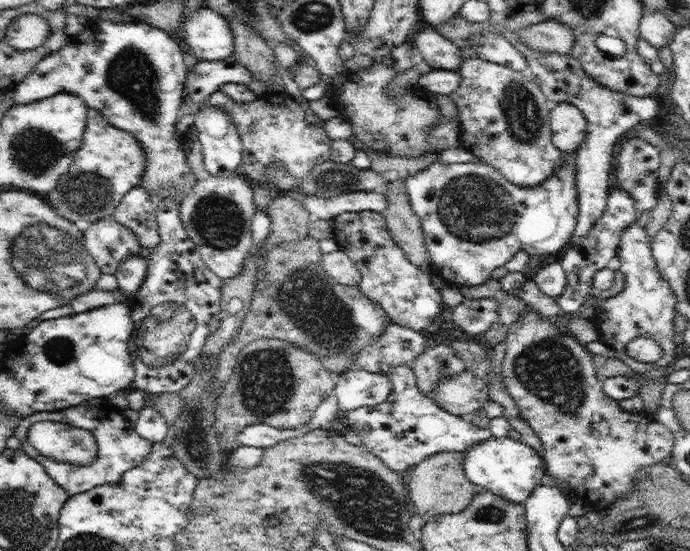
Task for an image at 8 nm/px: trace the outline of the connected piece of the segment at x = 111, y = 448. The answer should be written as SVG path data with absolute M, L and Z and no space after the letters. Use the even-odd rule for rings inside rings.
M107 399L100 406L86 406L85 403L76 406L70 406L62 410L52 412L37 412L30 416L25 416L20 424L15 428L14 436L22 443L21 449L38 461L46 472L52 477L52 480L73 494L83 493L93 489L96 486L105 485L106 483L115 483L122 478L122 473L137 467L150 454L154 442L142 438L134 430L134 422L128 420L123 410L113 406ZM52 421L58 424L72 425L81 431L94 434L99 453L92 464L86 466L76 466L68 462L56 462L53 458L48 458L38 452L29 443L29 429L35 427L38 422Z

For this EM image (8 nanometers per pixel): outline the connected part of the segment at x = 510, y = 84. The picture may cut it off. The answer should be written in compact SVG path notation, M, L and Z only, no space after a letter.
M476 56L474 58L468 57L464 60L458 70L461 74L460 87L456 91L449 95L449 98L455 103L456 109L458 110L459 124L463 128L462 133L460 133L461 144L459 147L463 150L470 152L472 155L482 159L485 164L488 164L494 169L498 170L500 174L505 178L506 181L522 186L526 188L527 186L536 186L537 184L542 184L546 182L551 176L553 176L554 171L564 163L562 160L562 151L560 151L552 142L552 132L550 128L550 110L546 105L546 96L540 91L540 87L530 79L528 73L521 73L518 70L514 70L510 66L504 66L498 64L497 62L490 62L480 57Z

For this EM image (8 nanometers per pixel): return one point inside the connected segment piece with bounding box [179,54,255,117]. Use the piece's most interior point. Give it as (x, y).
(206, 77)

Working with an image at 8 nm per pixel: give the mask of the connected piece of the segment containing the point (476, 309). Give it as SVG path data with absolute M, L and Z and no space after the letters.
M491 298L468 299L452 307L452 322L463 332L483 334L498 321L498 300Z

